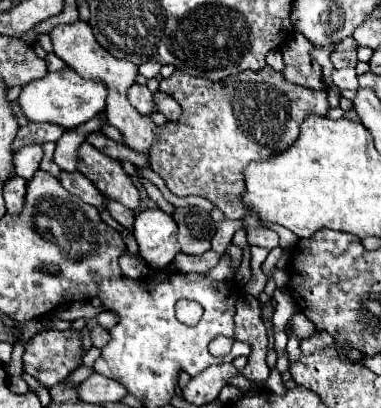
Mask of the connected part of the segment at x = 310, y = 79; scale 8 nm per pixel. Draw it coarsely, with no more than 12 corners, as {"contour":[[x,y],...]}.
{"contour":[[300,33],[282,45],[288,83],[326,89],[322,67]]}

